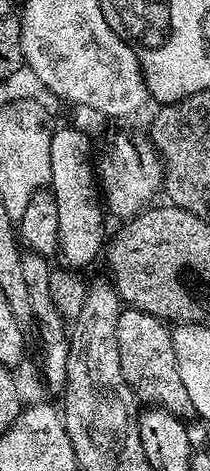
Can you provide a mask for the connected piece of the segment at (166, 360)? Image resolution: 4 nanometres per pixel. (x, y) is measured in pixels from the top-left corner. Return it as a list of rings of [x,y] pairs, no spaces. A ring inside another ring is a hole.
[[[126,306],[119,317],[117,340],[119,341],[119,357],[125,381],[133,388],[136,398],[162,411],[170,411],[178,417],[194,414],[193,402],[187,393],[187,385],[183,385],[183,377],[179,373],[179,361],[175,353],[173,337],[168,327],[156,315],[140,311],[138,307]]]

